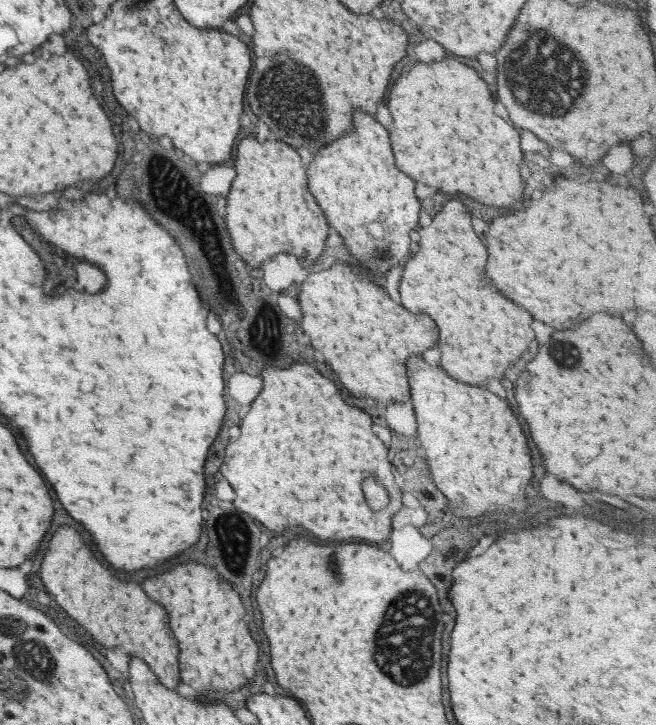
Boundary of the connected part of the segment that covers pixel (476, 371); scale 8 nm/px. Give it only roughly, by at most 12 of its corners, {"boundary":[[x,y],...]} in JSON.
{"boundary":[[452,200],[404,268],[400,304],[440,366],[480,386],[520,360],[532,318],[488,280]]}

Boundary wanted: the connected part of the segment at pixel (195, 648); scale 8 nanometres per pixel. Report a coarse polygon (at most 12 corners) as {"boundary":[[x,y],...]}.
{"boundary":[[214,568],[142,584],[172,614],[181,681],[200,698],[256,676],[244,604]]}

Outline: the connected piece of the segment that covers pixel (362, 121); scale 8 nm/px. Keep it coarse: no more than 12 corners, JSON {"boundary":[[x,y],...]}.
{"boundary":[[356,112],[308,186],[362,268],[410,254],[420,202],[388,132]]}

